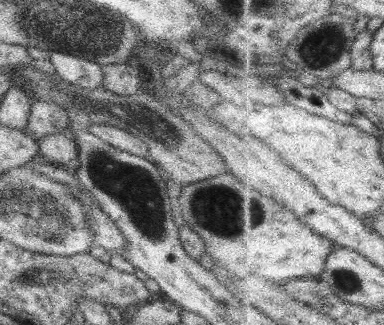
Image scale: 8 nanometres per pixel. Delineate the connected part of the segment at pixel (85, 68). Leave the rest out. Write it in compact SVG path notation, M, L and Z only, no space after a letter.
M47 50L47 60L65 82L88 89L101 85L103 73L99 63L58 50Z

